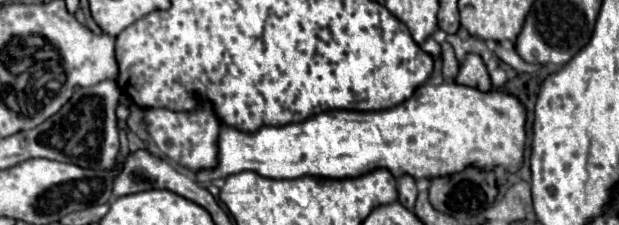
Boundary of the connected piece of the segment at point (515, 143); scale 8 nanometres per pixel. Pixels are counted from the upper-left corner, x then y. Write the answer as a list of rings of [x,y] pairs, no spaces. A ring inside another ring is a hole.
[[[442,82],[438,86],[422,84],[412,98],[390,110],[378,112],[358,112],[358,110],[330,110],[318,116],[312,116],[304,122],[286,124],[286,126],[262,126],[256,132],[244,132],[228,124],[220,124],[218,134],[218,164],[216,168],[204,168],[196,172],[198,182],[212,182],[218,178],[226,178],[236,172],[256,172],[264,178],[280,180],[280,178],[300,178],[300,176],[316,176],[316,178],[356,178],[376,168],[386,168],[394,178],[400,174],[410,174],[412,178],[436,178],[452,172],[460,172],[468,164],[476,164],[478,168],[494,168],[504,166],[510,172],[520,168],[524,142],[526,142],[526,110],[524,106],[510,94],[500,90],[480,92],[476,88],[464,88],[456,82]]]

